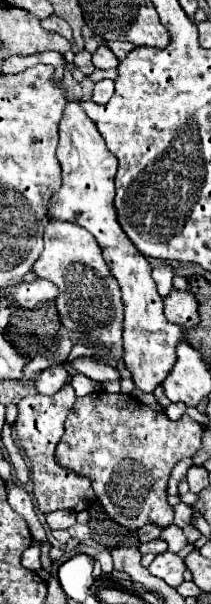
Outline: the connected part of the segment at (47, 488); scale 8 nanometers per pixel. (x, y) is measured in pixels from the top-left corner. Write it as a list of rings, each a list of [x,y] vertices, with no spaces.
[[[64,385],[58,393],[54,395],[28,395],[20,399],[18,403],[18,417],[16,417],[16,433],[18,441],[26,453],[26,457],[32,461],[32,481],[34,481],[34,497],[38,503],[38,509],[42,513],[58,511],[58,509],[70,509],[70,511],[84,511],[88,509],[94,501],[96,495],[92,491],[92,483],[88,479],[80,479],[78,475],[72,475],[58,463],[54,463],[54,451],[56,445],[62,437],[64,431],[64,421],[68,411],[72,409],[76,401],[72,385]]]

